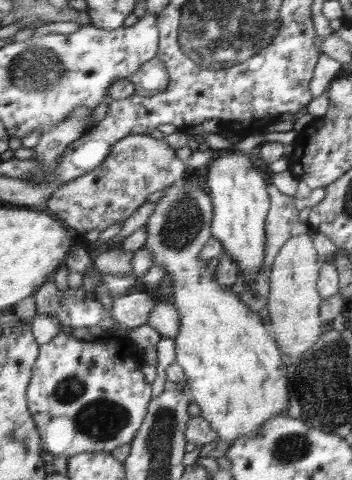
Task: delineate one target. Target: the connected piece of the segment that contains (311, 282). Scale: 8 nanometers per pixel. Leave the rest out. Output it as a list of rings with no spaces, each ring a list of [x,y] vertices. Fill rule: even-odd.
[[[305,235],[292,237],[283,244],[278,257],[274,261],[270,275],[270,293],[268,297],[268,316],[271,318],[270,327],[275,340],[285,355],[292,361],[299,359],[321,336],[321,304],[322,297],[315,289],[319,274],[317,253],[314,242]]]

